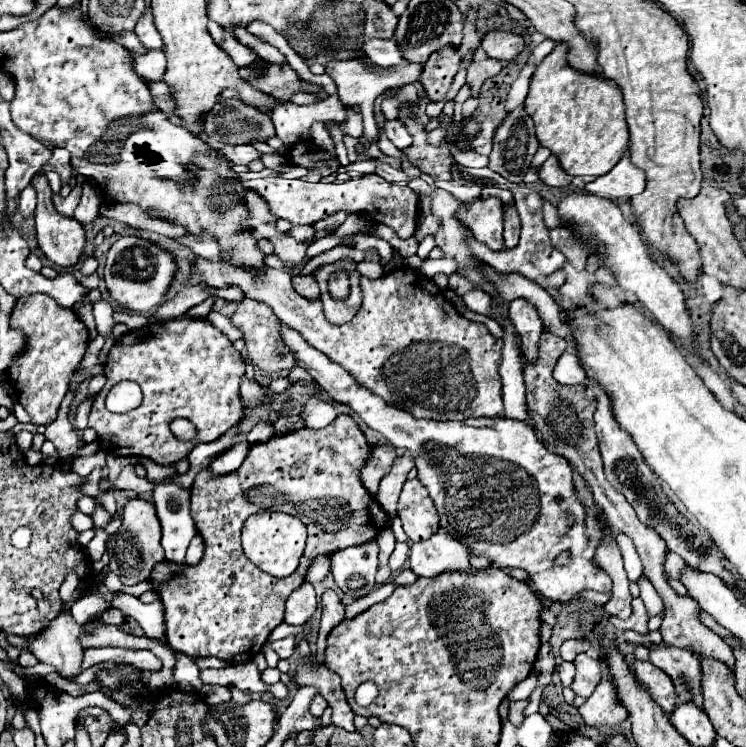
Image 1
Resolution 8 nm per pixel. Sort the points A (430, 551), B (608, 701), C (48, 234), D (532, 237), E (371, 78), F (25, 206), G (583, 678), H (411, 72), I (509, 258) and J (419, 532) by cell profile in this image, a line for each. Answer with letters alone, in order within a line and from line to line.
A
B
C
D I
E H
F
G
J

